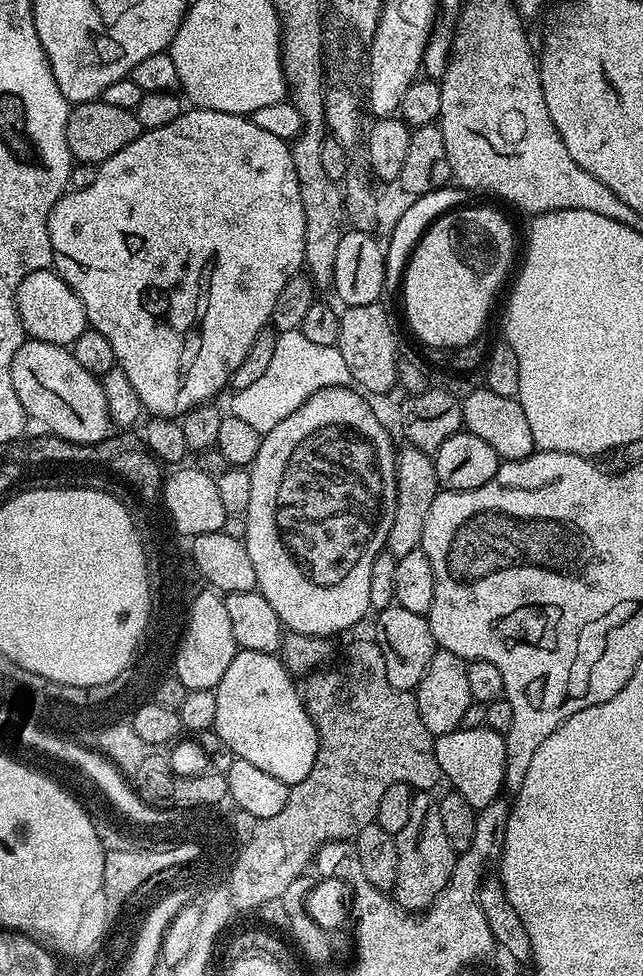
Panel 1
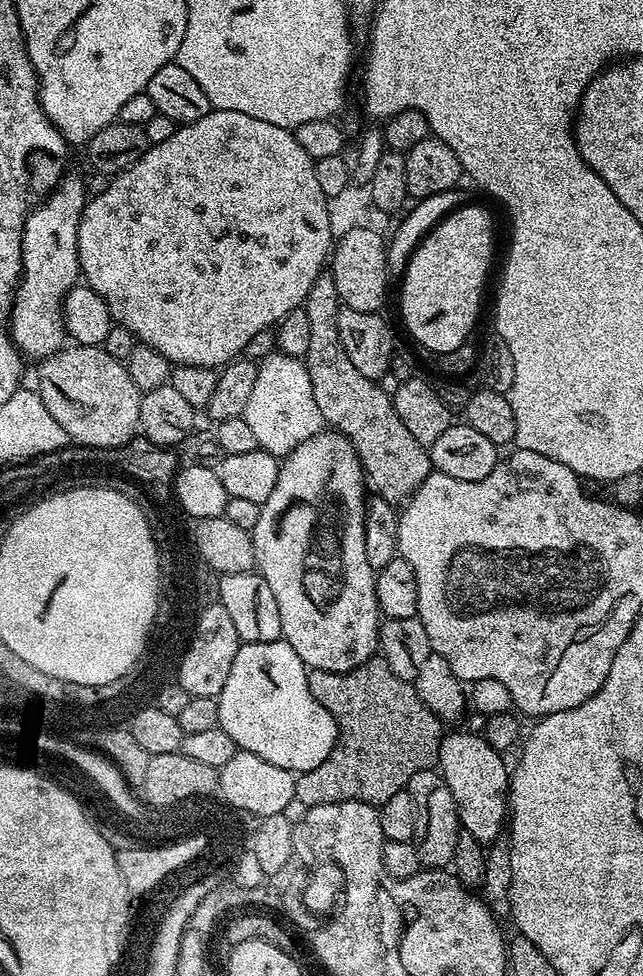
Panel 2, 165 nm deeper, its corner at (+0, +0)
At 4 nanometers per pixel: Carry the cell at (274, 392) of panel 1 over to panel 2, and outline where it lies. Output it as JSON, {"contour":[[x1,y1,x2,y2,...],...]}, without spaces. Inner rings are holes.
{"contour":[[276,350,260,360,254,378,254,391,246,401,243,417,254,434,256,447,277,458,287,456,299,444,316,436,324,423,314,400,314,390,310,390,310,374,303,359,285,356]]}

